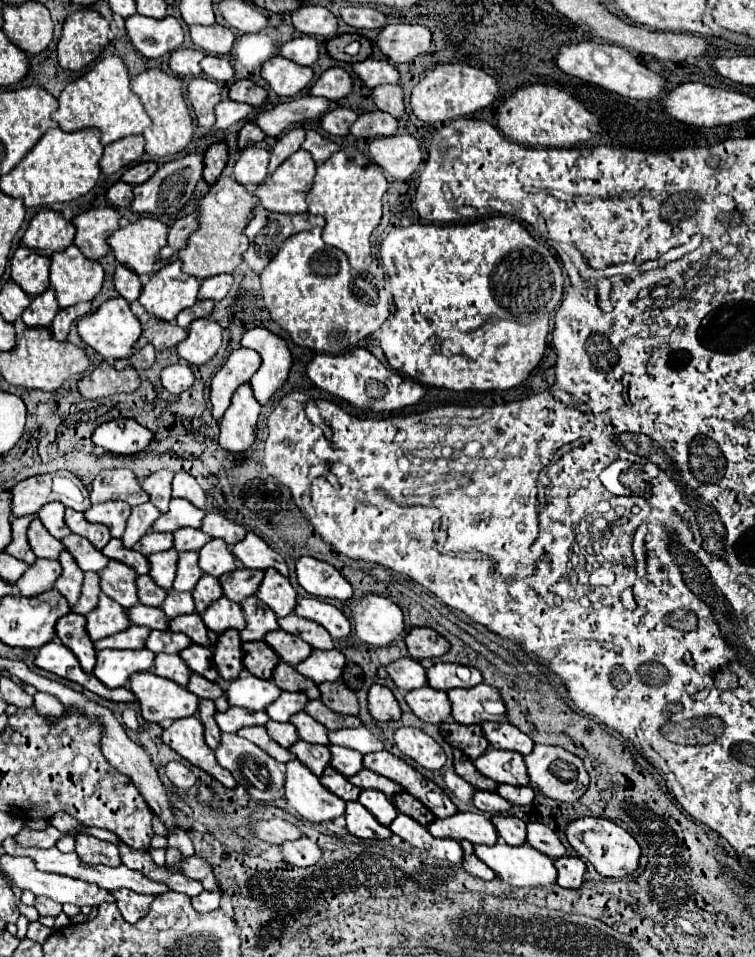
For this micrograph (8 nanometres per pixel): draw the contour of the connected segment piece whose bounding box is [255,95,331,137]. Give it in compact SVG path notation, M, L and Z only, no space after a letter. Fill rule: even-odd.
M303 95L295 101L289 103L279 103L275 109L263 111L257 115L255 123L271 137L281 135L289 125L305 121L305 119L315 119L323 115L329 109L329 99L325 97L315 97L315 95Z

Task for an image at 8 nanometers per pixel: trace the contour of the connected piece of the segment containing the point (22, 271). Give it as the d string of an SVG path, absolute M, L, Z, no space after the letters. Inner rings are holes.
M19 247L11 259L11 277L31 297L49 287L49 257L27 247Z

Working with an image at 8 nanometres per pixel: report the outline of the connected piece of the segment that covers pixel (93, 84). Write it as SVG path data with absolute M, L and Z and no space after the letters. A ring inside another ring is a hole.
M111 55L101 59L93 69L89 69L79 79L71 81L59 95L59 109L53 119L63 131L79 131L85 127L97 127L101 131L101 143L113 143L121 137L143 133L151 125L151 119L141 103L141 99L129 87L129 73L121 57Z

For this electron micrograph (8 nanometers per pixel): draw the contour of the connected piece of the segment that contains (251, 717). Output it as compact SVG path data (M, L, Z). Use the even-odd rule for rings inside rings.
M229 707L225 713L215 713L215 721L225 733L237 733L241 727L265 725L269 715L265 711L247 711L243 707Z

